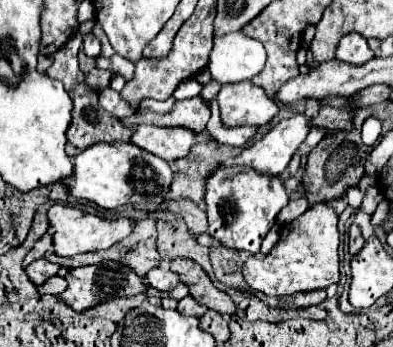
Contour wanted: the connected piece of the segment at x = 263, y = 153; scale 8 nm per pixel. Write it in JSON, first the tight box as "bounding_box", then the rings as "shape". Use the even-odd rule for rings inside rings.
{"bounding_box":[236,113,312,175],"shape":[[[304,113],[280,121],[260,141],[246,147],[238,155],[236,165],[250,165],[260,173],[280,175],[288,167],[290,159],[300,149],[300,145],[306,141],[312,129],[310,121],[312,117]]]}

